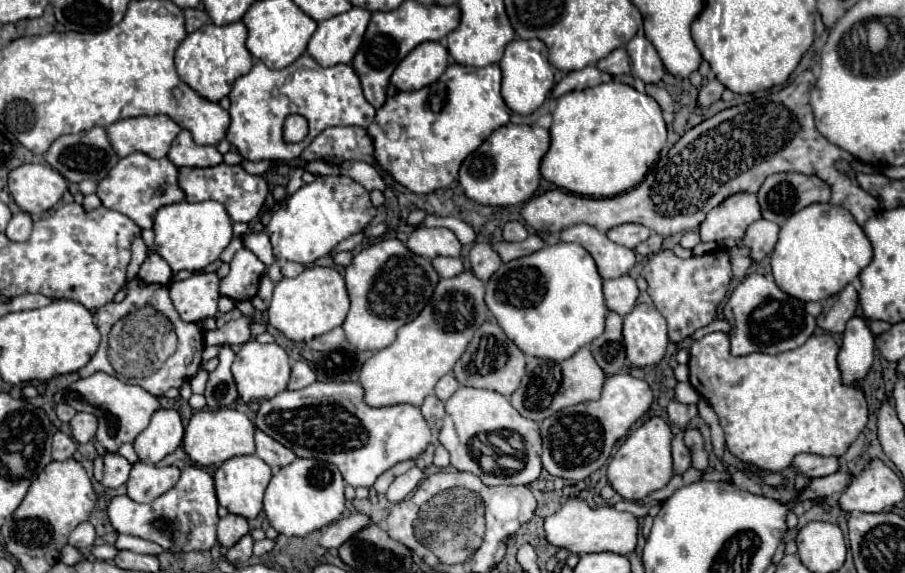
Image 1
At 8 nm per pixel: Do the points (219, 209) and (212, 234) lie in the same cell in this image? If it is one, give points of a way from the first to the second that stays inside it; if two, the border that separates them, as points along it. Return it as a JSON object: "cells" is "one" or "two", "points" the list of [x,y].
{"cells":"one","points":[[209,228]]}

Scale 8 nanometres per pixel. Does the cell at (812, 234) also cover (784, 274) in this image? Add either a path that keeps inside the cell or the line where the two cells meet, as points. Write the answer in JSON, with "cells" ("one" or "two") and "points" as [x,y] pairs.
{"cells":"one","points":[[795,252]]}

